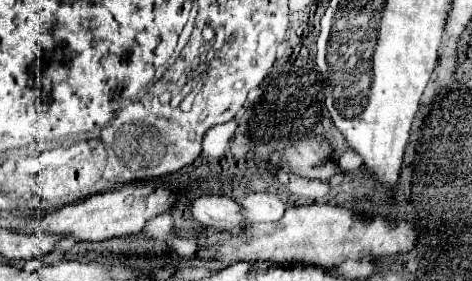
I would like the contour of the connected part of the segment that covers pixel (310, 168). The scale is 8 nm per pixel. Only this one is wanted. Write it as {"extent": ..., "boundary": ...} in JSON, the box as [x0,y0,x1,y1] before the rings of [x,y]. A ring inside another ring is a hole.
{"extent":[281,139,339,179],"boundary":[[[313,139],[299,141],[281,153],[281,169],[293,171],[307,179],[331,179],[339,167],[329,161],[329,145]]]}

